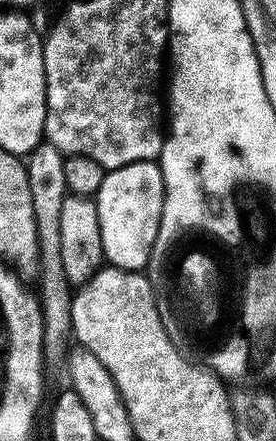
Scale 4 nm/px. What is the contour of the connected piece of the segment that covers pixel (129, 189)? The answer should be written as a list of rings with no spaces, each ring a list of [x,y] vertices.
[[[158,161],[134,162],[103,175],[103,183],[95,198],[95,207],[101,220],[101,244],[104,259],[121,270],[142,271],[147,261],[152,261],[157,232],[163,215],[163,172]]]

